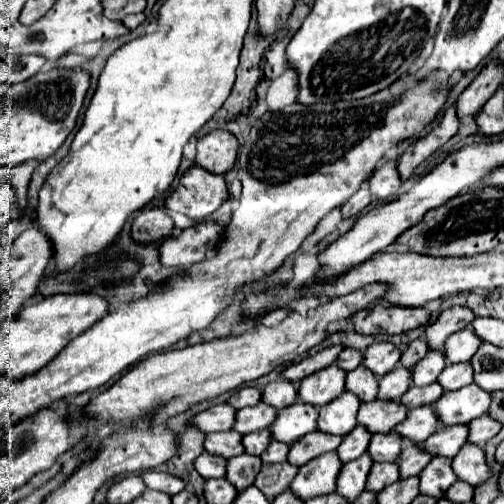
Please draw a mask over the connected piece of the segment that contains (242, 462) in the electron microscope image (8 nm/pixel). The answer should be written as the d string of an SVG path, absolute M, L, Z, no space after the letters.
M240 454L240 456L228 460L226 478L236 486L236 490L246 490L254 482L256 474L260 472L260 466L262 466L260 456Z

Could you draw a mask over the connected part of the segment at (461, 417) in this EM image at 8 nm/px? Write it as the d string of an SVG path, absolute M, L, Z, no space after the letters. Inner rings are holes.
M476 384L464 386L460 390L446 392L440 402L436 402L434 410L440 418L442 424L452 426L452 424L468 424L474 418L480 418L488 414L492 396L482 390Z

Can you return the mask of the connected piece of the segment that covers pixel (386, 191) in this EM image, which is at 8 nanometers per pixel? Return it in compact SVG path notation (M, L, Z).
M386 162L382 168L376 170L376 174L372 174L372 178L368 180L368 188L374 196L378 198L388 198L390 194L398 192L400 188L400 178L398 178L398 170L396 170L396 162Z

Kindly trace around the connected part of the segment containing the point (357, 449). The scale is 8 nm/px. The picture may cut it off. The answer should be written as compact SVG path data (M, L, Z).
M356 426L348 436L344 436L344 442L340 444L340 460L342 462L350 462L356 460L358 456L362 456L368 450L372 434L368 430L364 430L364 426Z

